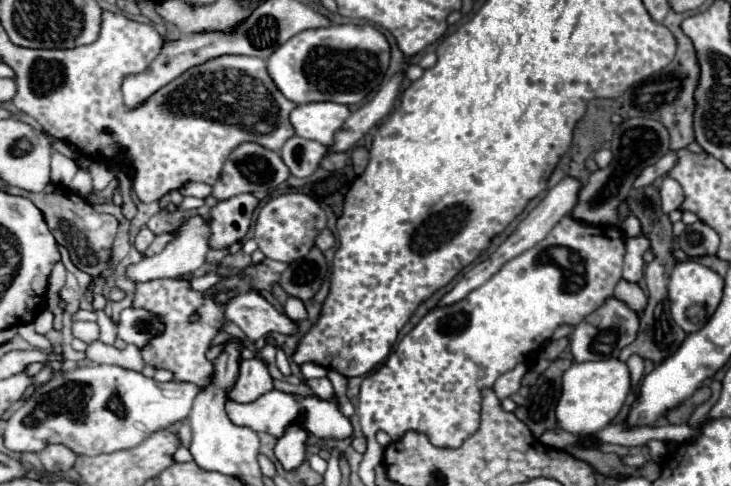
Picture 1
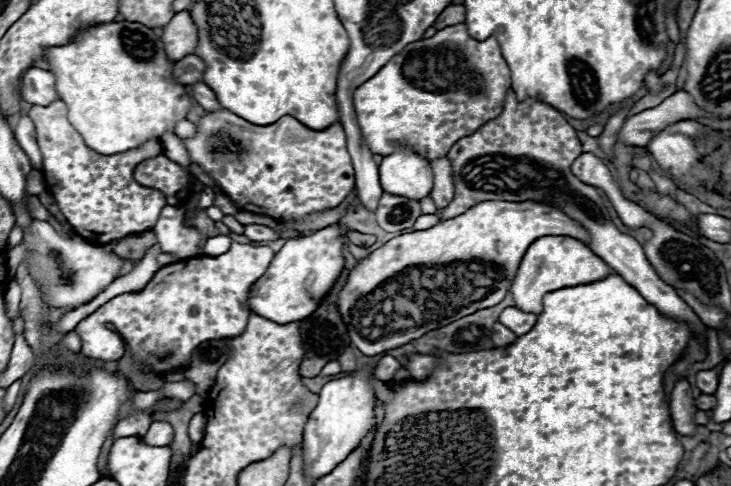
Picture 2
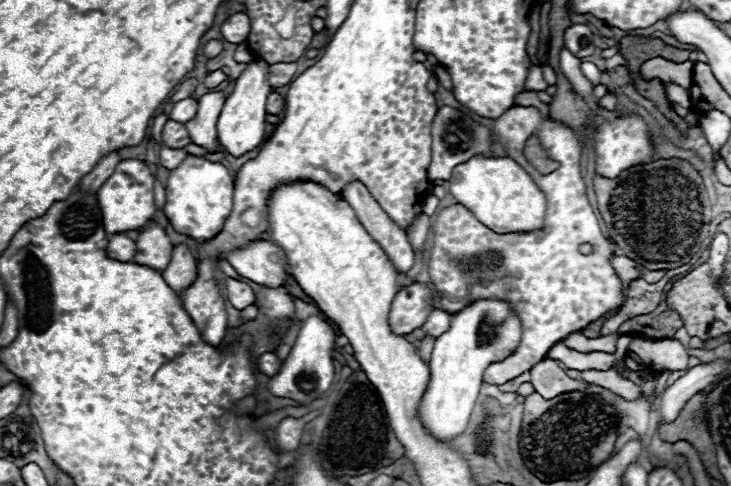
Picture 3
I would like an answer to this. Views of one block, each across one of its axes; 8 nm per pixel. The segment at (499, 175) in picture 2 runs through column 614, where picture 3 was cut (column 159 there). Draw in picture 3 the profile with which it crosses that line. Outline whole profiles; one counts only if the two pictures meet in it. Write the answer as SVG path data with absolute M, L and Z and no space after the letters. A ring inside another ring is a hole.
M152 220L140 230L136 240L136 264L148 266L152 270L164 270L172 260L172 244L166 232Z

